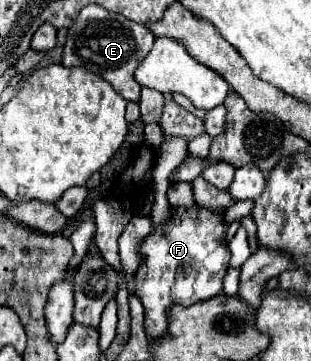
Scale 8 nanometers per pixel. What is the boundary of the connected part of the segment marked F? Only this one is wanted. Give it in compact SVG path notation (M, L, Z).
M201 205L187 207L181 221L165 233L161 227L153 227L145 237L145 243L141 243L141 267L135 271L133 295L139 297L145 307L145 333L151 341L167 333L169 309L173 305L193 305L221 293L231 259L225 237L225 211L209 211Z

